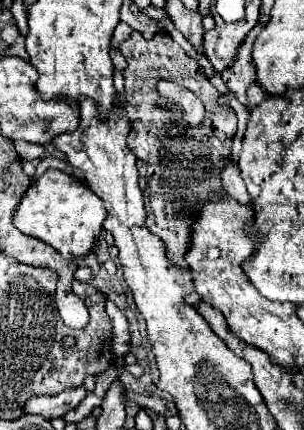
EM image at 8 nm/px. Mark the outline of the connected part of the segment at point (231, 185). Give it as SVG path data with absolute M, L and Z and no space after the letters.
M227 163L227 167L223 169L221 179L223 179L225 191L227 191L237 203L247 205L247 207L253 207L253 205L251 205L251 199L249 199L249 193L247 193L247 187L245 187L241 175L239 175L239 167L233 167L231 163Z

